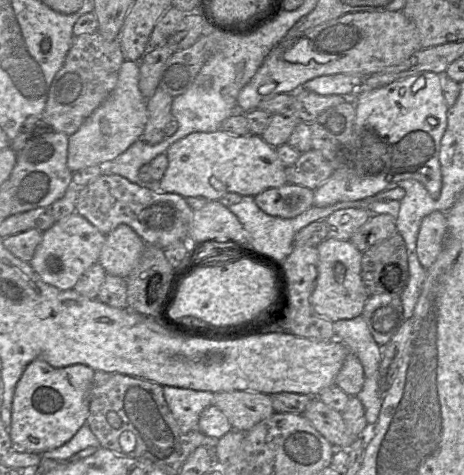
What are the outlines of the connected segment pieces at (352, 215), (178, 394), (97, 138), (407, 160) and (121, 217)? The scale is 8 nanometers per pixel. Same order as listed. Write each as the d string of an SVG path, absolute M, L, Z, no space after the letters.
M364 208L337 210L325 219L328 227L328 238L348 241L370 217L371 213Z
M163 386L164 398L183 433L199 431L201 412L213 405L214 393L173 386Z
M124 60L115 88L103 103L68 137L67 166L75 172L111 161L139 140L147 122L147 99L140 92L139 63Z
M434 72L415 74L360 94L355 101L356 153L351 154L346 149L346 165L334 170L330 178L314 190L313 205L323 207L342 201L365 199L397 187L397 182L408 179L419 181L437 199L442 187L440 144L447 128L448 109L441 87L441 75Z
M101 174L91 183L79 188L75 210L104 235L113 231L118 225L126 224L146 244L162 249L177 241L188 239L194 212L185 198L179 194L157 193L116 174Z

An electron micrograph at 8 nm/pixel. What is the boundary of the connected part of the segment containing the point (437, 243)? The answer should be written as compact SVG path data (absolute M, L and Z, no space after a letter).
M434 211L423 218L417 237L417 256L424 269L437 259L447 230L446 212Z

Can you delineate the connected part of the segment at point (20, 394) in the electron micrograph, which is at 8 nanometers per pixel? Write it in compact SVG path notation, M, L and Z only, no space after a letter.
M42 359L29 363L16 385L8 432L14 450L43 454L71 440L87 422L95 372L84 364L54 368Z

